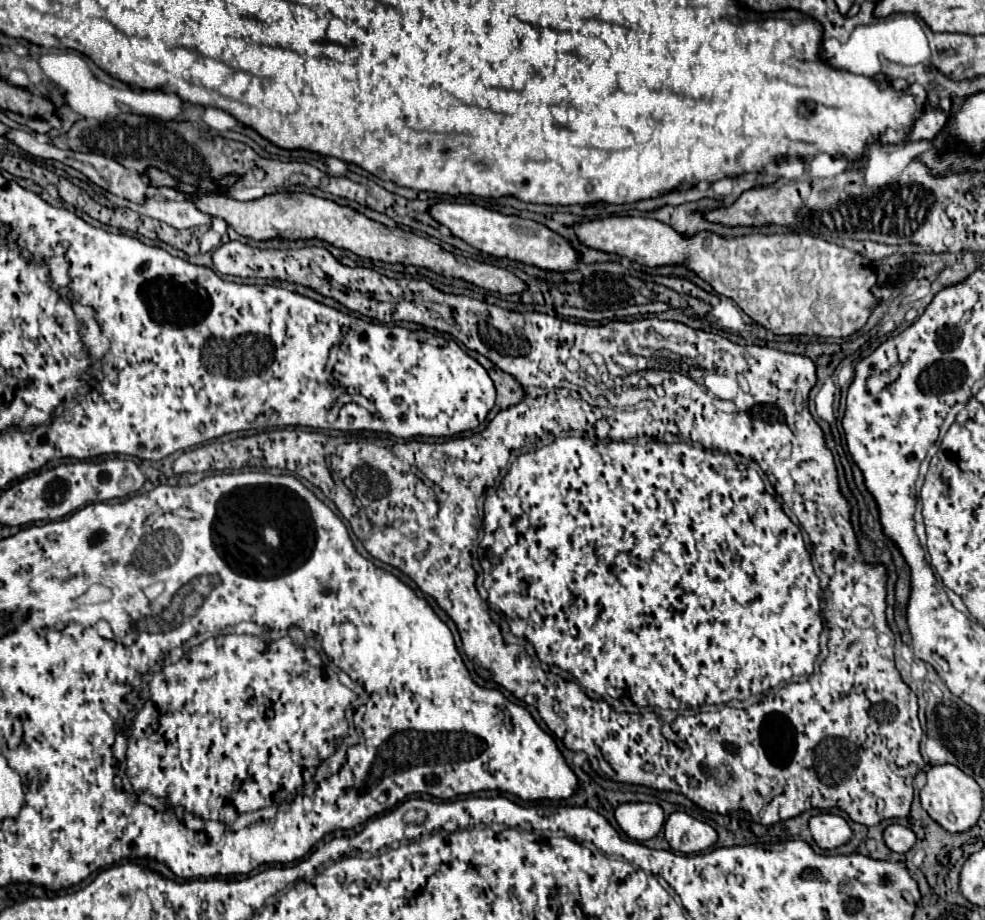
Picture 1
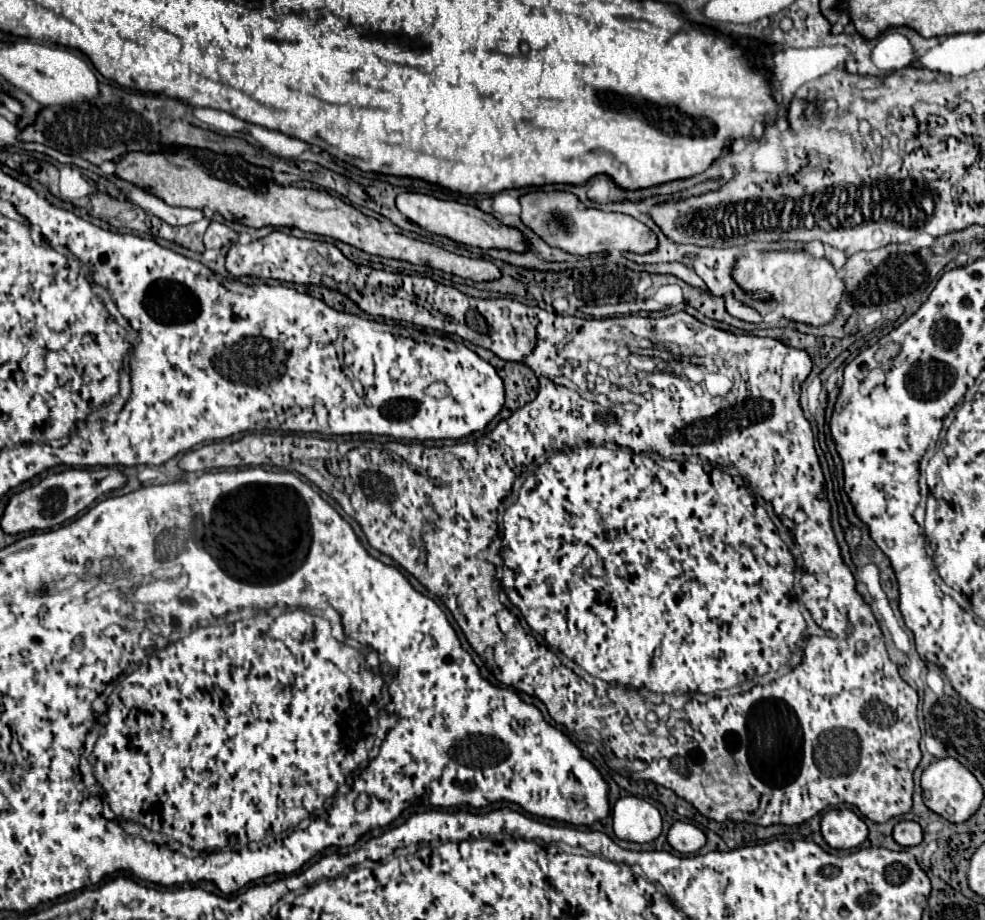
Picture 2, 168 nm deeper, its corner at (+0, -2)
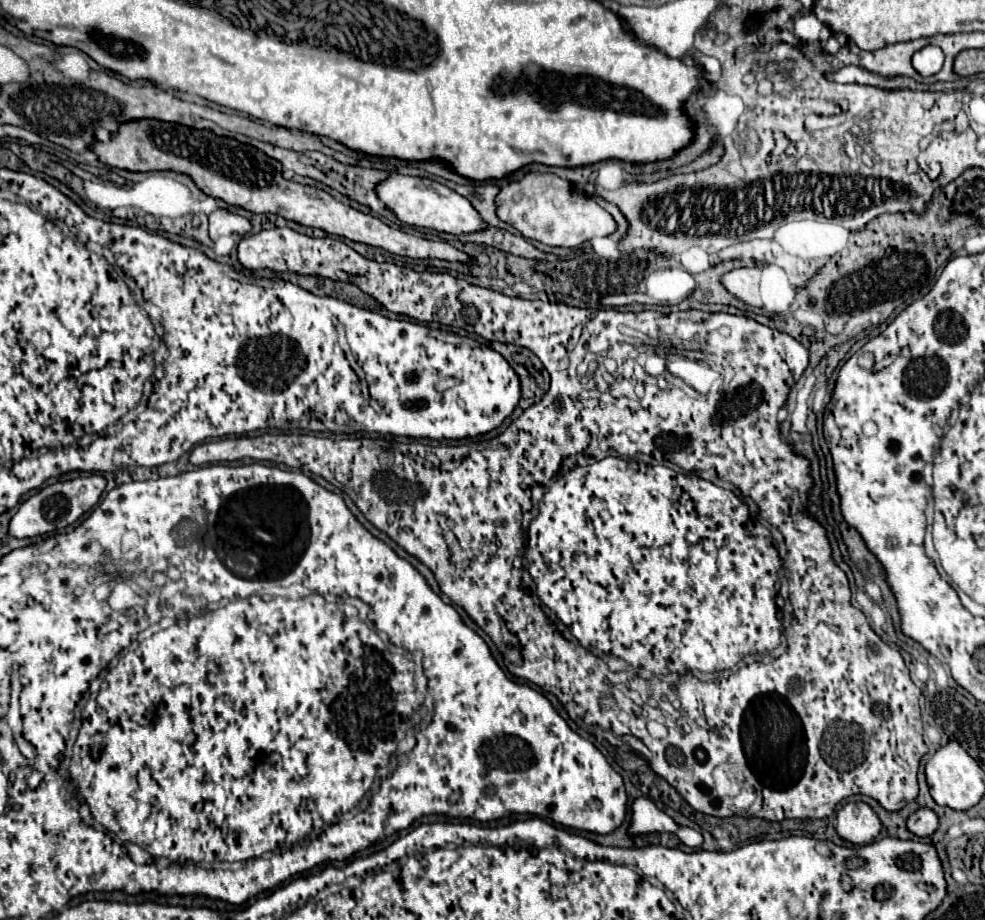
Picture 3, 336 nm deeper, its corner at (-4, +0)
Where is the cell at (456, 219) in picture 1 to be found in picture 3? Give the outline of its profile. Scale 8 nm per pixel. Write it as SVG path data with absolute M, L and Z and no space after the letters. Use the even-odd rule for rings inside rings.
M391 174L385 180L377 182L375 194L405 224L431 228L437 232L449 232L449 234L461 234L461 232L467 234L467 232L483 230L483 220L479 218L471 202L441 182L419 178L419 176Z

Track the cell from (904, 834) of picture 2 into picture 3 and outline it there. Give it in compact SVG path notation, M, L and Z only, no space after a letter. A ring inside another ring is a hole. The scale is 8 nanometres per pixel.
M931 808L915 810L907 820L907 828L917 836L931 836L937 830L937 826L939 826L939 818Z

